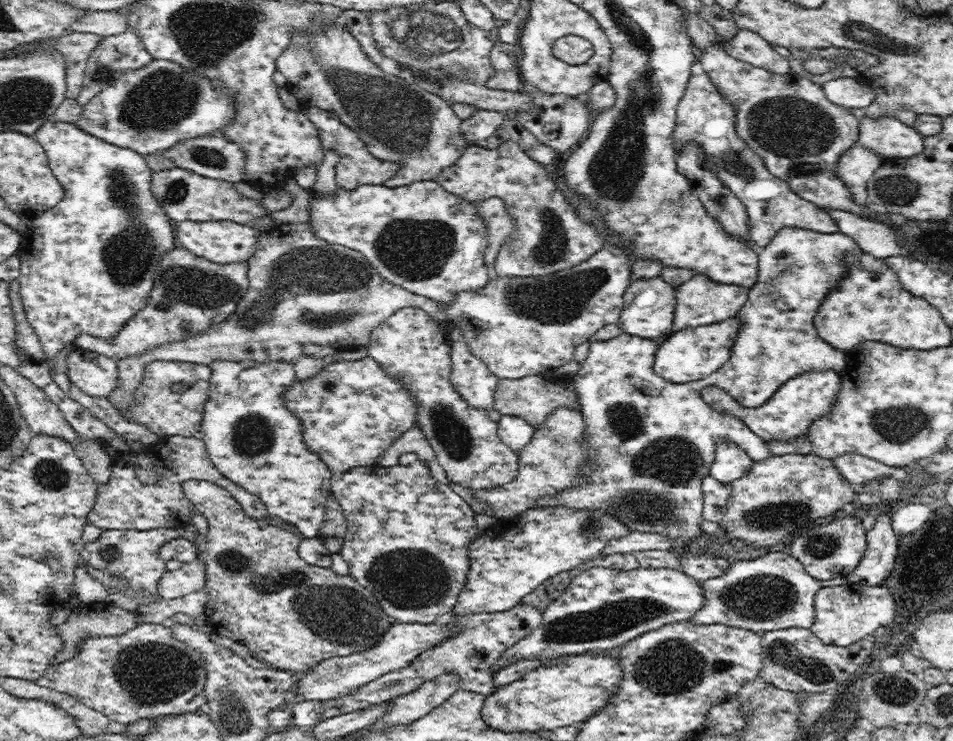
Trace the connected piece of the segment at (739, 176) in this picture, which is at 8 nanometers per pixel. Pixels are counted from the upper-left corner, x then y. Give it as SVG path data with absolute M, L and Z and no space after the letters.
M700 60L696 61L692 65L687 88L676 110L676 126L672 134L676 154L687 142L702 145L704 164L714 169L716 177L720 177L720 181L744 203L749 218L749 237L758 250L768 246L774 234L783 228L808 229L824 234L838 232L836 221L825 209L800 198L787 182L767 169L763 158L740 138L735 126L736 107L716 89Z

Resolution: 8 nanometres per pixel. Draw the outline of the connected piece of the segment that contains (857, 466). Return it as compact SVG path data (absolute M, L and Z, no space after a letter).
M858 453L843 454L836 457L833 463L850 484L862 486L882 477L890 477L895 470L893 466L882 464L882 462Z

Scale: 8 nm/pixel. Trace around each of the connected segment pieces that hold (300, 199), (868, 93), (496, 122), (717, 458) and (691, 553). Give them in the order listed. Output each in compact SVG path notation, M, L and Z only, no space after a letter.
M295 177L286 179L283 191L290 193L293 197L292 204L284 210L278 212L271 212L270 218L273 219L275 225L277 224L298 224L309 222L309 204L310 193L302 188L296 181Z
M840 77L823 85L825 97L846 108L864 109L874 99L874 89L852 77Z
M478 109L471 117L461 120L460 128L468 144L488 138L502 124L508 112Z
M730 441L716 442L709 475L720 482L732 483L744 476L753 465L747 452Z
M695 549L686 550L680 559L680 569L700 583L724 574L731 565L723 556L706 557Z

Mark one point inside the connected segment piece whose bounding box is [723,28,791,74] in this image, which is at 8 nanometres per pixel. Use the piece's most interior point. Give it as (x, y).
(745, 45)

